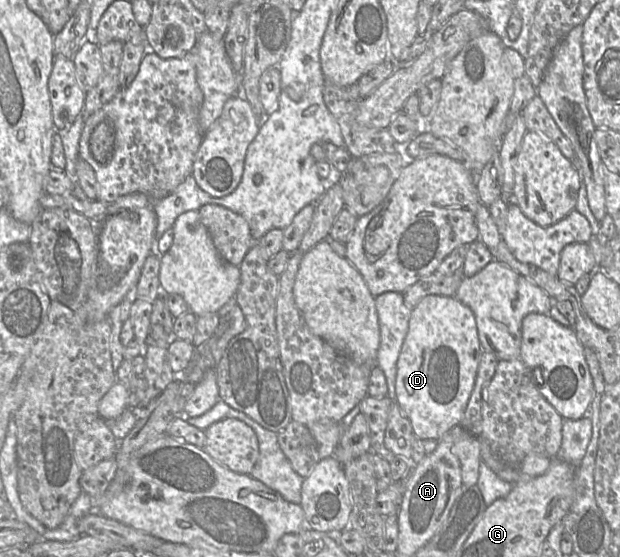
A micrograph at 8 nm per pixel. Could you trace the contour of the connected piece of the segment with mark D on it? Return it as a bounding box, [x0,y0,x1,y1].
[395,295,483,440]

